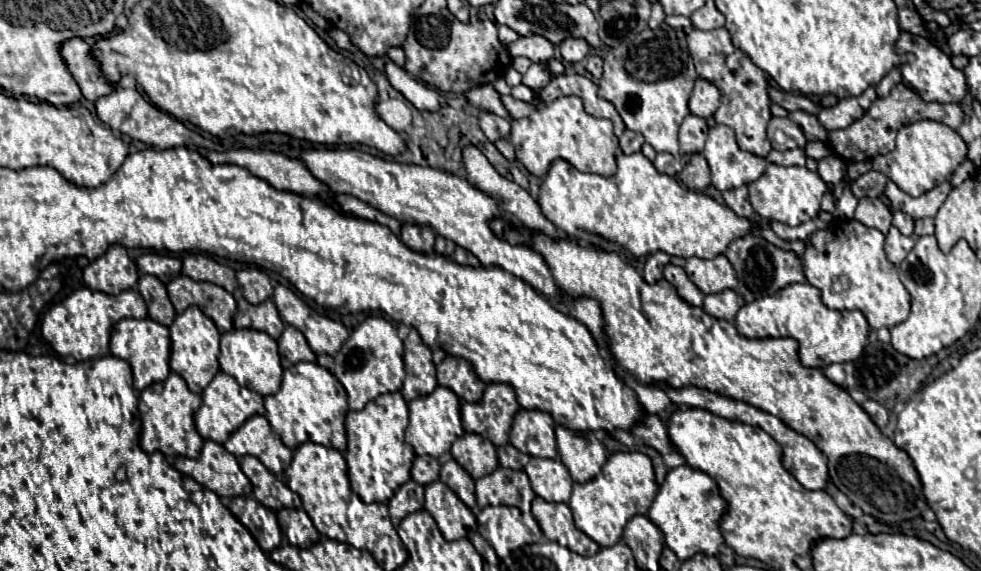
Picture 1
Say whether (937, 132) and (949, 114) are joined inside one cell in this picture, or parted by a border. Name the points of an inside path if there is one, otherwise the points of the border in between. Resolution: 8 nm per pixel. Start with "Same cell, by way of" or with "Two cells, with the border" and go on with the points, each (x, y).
Two cells, with the border (872, 159), (874, 156), (895, 150), (897, 133), (903, 127), (911, 125), (911, 123), (930, 119), (944, 123), (951, 127), (951, 129), (957, 130)

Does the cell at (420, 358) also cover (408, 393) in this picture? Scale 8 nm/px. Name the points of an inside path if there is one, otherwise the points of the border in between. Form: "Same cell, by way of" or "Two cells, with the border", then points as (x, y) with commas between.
Same cell, by way of (409, 380)

